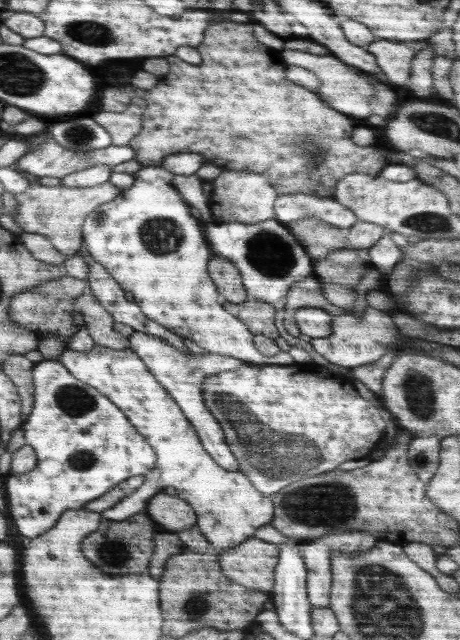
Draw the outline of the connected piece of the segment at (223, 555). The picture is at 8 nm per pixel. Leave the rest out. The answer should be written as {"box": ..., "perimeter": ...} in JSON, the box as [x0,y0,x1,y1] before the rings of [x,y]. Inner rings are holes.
{"box":[216,537,279,593],"perimeter":[[[251,537],[216,555],[224,576],[246,588],[270,593],[275,583],[279,547]]]}

